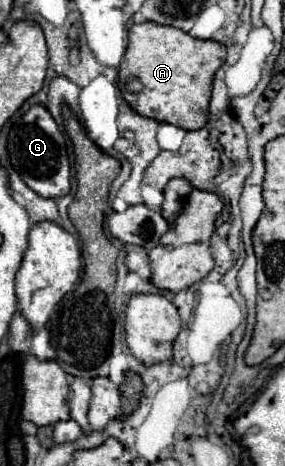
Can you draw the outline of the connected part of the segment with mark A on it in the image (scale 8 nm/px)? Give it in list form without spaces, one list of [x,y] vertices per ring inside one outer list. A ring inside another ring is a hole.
[[[139,23],[129,29],[129,45],[119,63],[117,85],[121,97],[143,117],[177,125],[181,129],[201,129],[207,117],[207,105],[211,99],[211,83],[217,69],[223,65],[225,47],[217,41],[193,39],[189,33],[159,25]],[[129,77],[137,77],[143,85],[139,93],[127,89]]]

